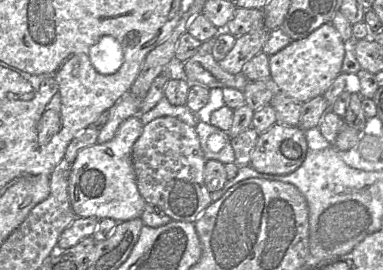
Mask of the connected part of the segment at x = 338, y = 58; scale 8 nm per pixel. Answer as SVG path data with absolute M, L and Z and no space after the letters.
M331 23L322 25L305 38L292 41L276 54L269 56L270 78L276 92L281 92L300 104L323 96L342 73L345 53L345 44Z

